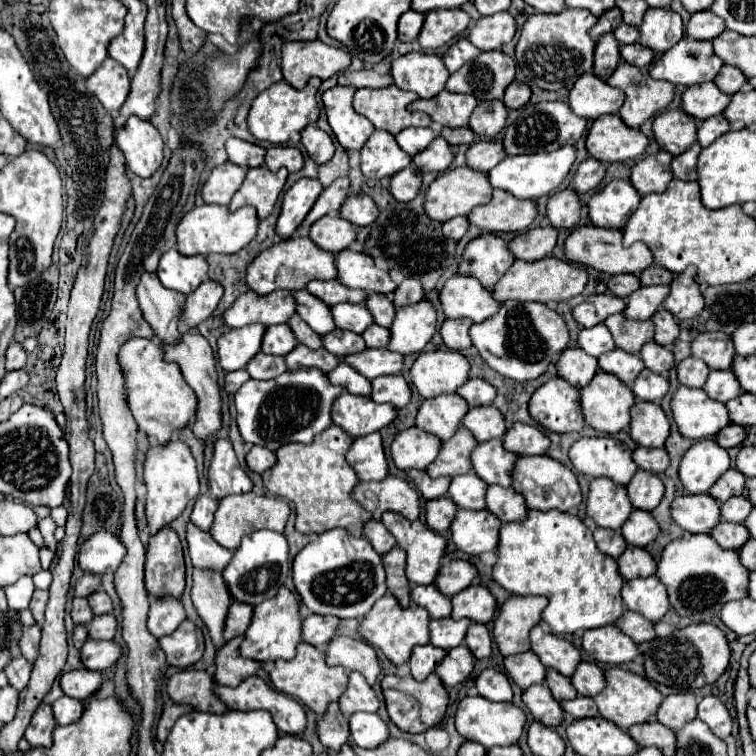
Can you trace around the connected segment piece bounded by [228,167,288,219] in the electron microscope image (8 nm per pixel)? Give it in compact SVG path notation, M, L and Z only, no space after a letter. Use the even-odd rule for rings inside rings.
M264 167L248 169L242 187L232 197L228 209L236 211L238 207L252 205L256 207L258 219L266 219L274 209L274 203L286 183L286 177L288 177L286 169L280 169L278 173L272 173Z

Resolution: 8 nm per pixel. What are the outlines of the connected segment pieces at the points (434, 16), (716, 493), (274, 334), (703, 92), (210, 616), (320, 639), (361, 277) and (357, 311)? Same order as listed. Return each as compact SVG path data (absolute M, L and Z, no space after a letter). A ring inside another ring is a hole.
M434 9L426 15L418 41L424 49L448 45L454 37L468 29L470 15L462 9Z
M728 469L724 473L724 477L720 477L720 481L716 481L716 485L712 485L712 489L708 491L716 501L724 503L728 501L730 497L736 497L736 495L742 495L742 489L744 489L744 475L736 469Z
M272 325L264 331L262 353L284 357L296 345L298 345L298 341L296 341L296 337L292 337L292 329L288 329L288 325Z
M712 81L708 85L692 85L682 93L682 109L696 121L704 121L712 115L720 115L730 103L730 97L722 93Z
M194 567L192 581L194 581L192 583L194 607L200 619L206 623L216 649L220 649L224 645L224 639L222 639L224 619L228 615L228 605L232 601L228 587L224 585L222 573L216 573L212 569Z
M308 615L302 619L302 641L314 647L326 647L328 641L336 635L338 617L322 617L322 615Z
M344 249L336 255L336 281L352 289L364 289L368 293L392 295L396 283L386 271L376 269L370 255Z
M338 303L330 307L334 323L338 329L362 333L368 325L372 325L372 315L364 305L354 305L354 303Z

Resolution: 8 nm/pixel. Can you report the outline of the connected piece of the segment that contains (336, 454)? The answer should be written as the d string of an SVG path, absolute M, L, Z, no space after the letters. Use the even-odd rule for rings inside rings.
M330 425L324 433L318 433L312 443L292 443L276 451L276 465L268 469L262 479L264 487L278 497L284 497L296 507L296 531L300 533L324 533L328 529L340 527L348 529L354 537L362 535L362 525L372 517L352 499L352 489L358 483L354 469L346 463L344 455L352 445L340 427Z

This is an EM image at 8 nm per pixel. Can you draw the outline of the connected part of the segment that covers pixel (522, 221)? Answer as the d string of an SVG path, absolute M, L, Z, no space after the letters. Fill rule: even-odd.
M494 189L490 203L480 205L468 213L470 225L476 225L490 233L516 233L528 229L536 219L536 203L520 201L502 189Z

